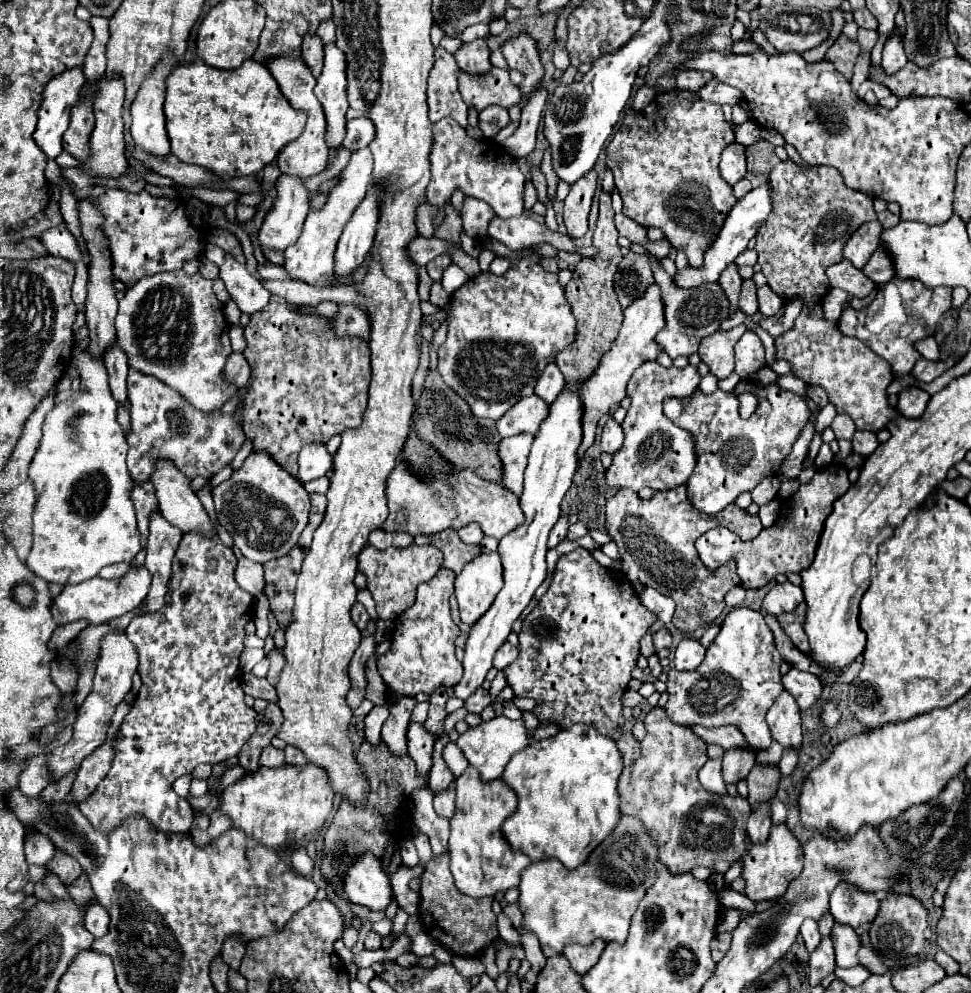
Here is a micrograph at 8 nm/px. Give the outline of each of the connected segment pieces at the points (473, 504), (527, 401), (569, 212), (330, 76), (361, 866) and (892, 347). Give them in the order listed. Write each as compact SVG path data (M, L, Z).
M400 462L388 478L386 496L388 496L390 516L382 528L388 532L408 532L416 536L416 534L436 534L450 526L462 528L470 522L478 522L486 536L494 536L500 540L510 530L514 530L514 526L522 526L524 518L518 496L510 494L510 490L506 490L502 484L488 482L472 474L470 470L460 470L460 468L452 470L450 482L452 490L448 482L436 478L430 484L424 484L418 478L414 478Z
M536 394L526 396L498 420L498 432L502 438L508 438L520 432L536 434L546 414L548 414L548 402L542 402L542 398L538 398Z
M590 170L584 178L580 178L564 200L564 224L572 238L582 238L588 230L588 214L592 196L596 192L596 170Z
M336 42L324 46L324 68L318 76L314 94L318 96L328 122L326 142L330 148L342 144L346 134L346 110L348 110L348 94L346 94L346 54L338 50Z
M372 852L358 856L346 870L342 892L352 904L360 904L370 910L384 910L392 898L392 888L382 870L380 858L376 858Z
M898 278L898 290L900 290L900 296L902 296L902 304L904 304L904 310L906 310L906 322L902 324L888 324L882 334L874 334L866 328L866 312L868 308L864 310L856 310L856 308L848 308L842 312L840 320L838 320L838 330L844 334L844 336L852 336L852 338L858 338L860 342L864 342L872 352L876 352L878 356L882 356L890 366L892 366L892 372L896 378L902 378L902 376L908 376L914 368L914 364L922 358L922 354L916 350L916 342L922 340L922 338L928 338L936 332L936 326L938 322L952 310L952 290L950 288L926 288L922 286L922 282L918 280L904 280L904 278Z

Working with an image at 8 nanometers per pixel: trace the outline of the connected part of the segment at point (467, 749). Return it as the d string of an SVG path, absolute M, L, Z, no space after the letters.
M496 716L488 722L482 722L474 728L468 728L464 734L460 734L458 738L458 748L464 752L464 756L468 758L468 762L480 772L480 778L484 782L490 782L490 780L496 780L502 776L506 764L510 762L510 758L532 744L532 734L526 730L524 726L524 720L510 720L506 716Z

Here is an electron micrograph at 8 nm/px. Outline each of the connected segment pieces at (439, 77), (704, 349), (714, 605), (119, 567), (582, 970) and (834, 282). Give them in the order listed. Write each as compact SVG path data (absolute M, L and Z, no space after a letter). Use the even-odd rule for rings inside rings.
M436 48L434 66L428 76L428 114L430 122L438 122L446 116L460 122L464 128L468 126L468 106L462 102L462 94L458 90L458 78L462 70L456 64L456 58L444 48Z
M744 324L732 328L732 330L720 330L718 334L712 334L700 342L700 358L710 366L710 372L716 378L726 378L734 372L734 346L738 338L748 328Z
M684 484L674 490L658 492L652 500L642 500L634 490L622 488L606 502L606 528L620 548L624 574L632 582L642 582L644 586L652 586L662 594L672 596L676 602L672 622L684 632L696 630L704 622L714 622L722 614L726 592L738 586L736 564L724 564L718 570L710 570L698 558L694 542L714 526L726 526L742 540L752 540L762 530L760 518L736 504L726 506L722 520L702 514L688 500Z
M126 562L110 564L110 566L102 568L100 576L102 576L102 578L118 578L118 576L124 576L124 574L126 574L126 570L130 570L130 564L126 564Z
M594 940L594 942L588 944L588 946L568 944L562 954L568 958L570 966L582 976L582 974L586 974L586 970L594 968L594 964L596 964L598 958L602 956L602 950L604 950L604 948L606 948L606 942L604 942L604 940Z
M846 260L830 266L826 270L826 274L830 278L832 288L850 292L856 298L866 298L876 288L876 284L870 282L870 278L866 278L866 274L862 274L862 270L858 270L852 262L846 262Z

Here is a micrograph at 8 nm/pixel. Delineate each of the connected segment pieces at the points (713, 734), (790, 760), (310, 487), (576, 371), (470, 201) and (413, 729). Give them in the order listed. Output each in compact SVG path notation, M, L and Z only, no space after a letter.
M690 726L706 744L718 744L724 750L728 748L746 748L750 752L758 752L750 748L746 738L742 738L742 732L738 726L722 726L722 728L702 728L702 726Z
M786 750L784 756L782 756L782 760L780 760L780 764L778 764L780 774L782 774L782 776L790 774L790 772L794 770L796 762L798 762L798 750Z
M322 476L320 480L314 480L314 482L304 484L304 488L306 488L308 492L320 492L320 494L326 494L326 490L330 488L330 478L328 478L328 476Z
M610 192L600 194L600 216L598 216L592 236L592 246L598 250L598 254L592 258L584 258L576 266L572 280L564 288L566 300L572 308L572 314L576 318L576 330L578 330L574 342L566 350L558 352L554 360L560 372L564 374L566 382L588 378L592 370L598 366L602 354L610 348L612 340L618 336L618 330L622 326L622 310L612 288L618 262L622 260L622 250L618 244L618 230L614 226L614 210L610 202Z
M464 198L462 220L464 220L466 236L470 236L478 242L486 240L492 216L494 216L494 210L490 210L490 206L486 206L486 202L482 202L478 198Z
M410 722L410 730L408 730L408 754L416 762L418 774L422 774L422 778L430 776L430 770L432 770L432 752L434 752L434 738L430 734L426 734L426 730L424 730L422 724Z

